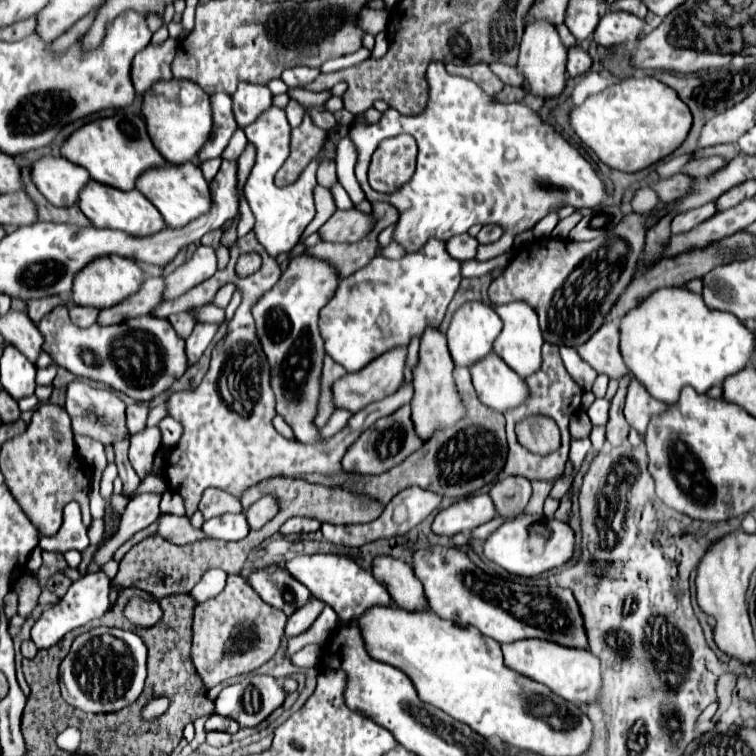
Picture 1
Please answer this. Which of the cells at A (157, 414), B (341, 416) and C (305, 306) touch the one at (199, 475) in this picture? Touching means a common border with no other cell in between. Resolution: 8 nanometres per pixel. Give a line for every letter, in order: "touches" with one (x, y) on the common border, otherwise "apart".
A: touches (168, 407)
B: touches (338, 430)
C: touches (261, 343)

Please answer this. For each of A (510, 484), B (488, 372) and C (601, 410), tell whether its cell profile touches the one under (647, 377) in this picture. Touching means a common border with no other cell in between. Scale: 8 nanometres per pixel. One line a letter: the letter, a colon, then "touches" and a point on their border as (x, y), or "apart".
A: apart
B: apart
C: apart

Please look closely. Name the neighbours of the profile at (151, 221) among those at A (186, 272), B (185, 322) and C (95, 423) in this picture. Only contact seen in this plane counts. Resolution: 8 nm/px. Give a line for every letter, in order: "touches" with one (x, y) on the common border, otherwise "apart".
A: apart
B: apart
C: apart

